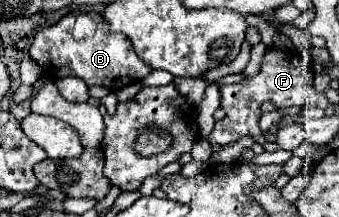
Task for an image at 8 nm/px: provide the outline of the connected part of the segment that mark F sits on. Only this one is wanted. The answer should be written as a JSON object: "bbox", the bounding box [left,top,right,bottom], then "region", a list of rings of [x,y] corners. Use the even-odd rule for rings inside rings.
{"bbox":[209,48,313,144],"region":[[[269,48],[263,56],[263,64],[259,74],[229,86],[219,86],[221,90],[221,108],[225,110],[225,118],[215,122],[213,132],[209,134],[209,140],[213,144],[231,144],[239,140],[241,136],[253,136],[259,144],[265,144],[265,134],[259,128],[261,118],[261,106],[265,102],[273,102],[277,108],[289,108],[289,106],[305,106],[307,98],[313,96],[313,76],[309,74],[305,62],[301,58],[289,58],[283,50]]]}

